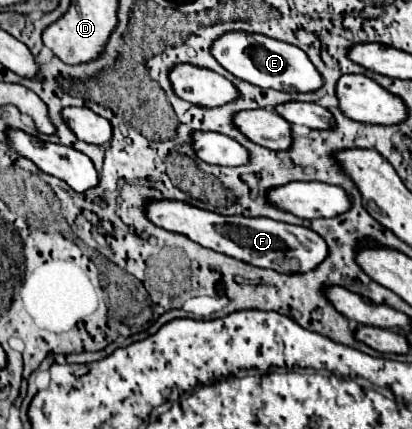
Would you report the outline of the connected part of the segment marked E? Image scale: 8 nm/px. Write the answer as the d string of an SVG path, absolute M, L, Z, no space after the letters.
M227 31L221 37L217 37L209 53L219 61L223 69L227 69L237 79L243 79L257 87L271 87L279 91L315 91L323 85L321 75L317 73L315 65L309 61L303 49L271 39L261 33L241 33L241 31Z

